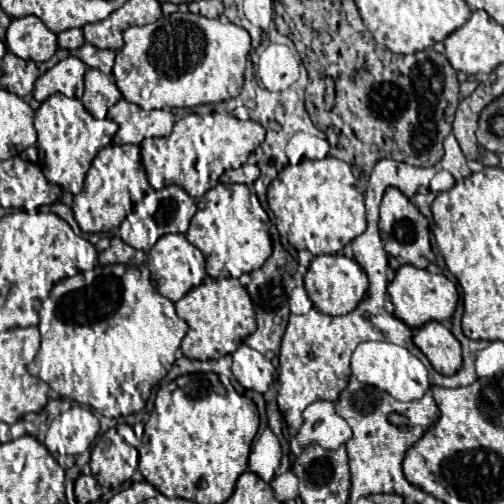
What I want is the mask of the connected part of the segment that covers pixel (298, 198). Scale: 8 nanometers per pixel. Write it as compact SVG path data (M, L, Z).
M327 156L323 160L305 160L299 166L285 166L267 188L267 204L269 204L271 212L275 214L275 224L277 224L279 232L287 234L287 242L295 250L307 248L313 256L337 254L353 238L363 234L365 226L367 226L363 194L357 190L355 182L357 180L355 180L349 164L345 164L343 160L337 160L333 156Z

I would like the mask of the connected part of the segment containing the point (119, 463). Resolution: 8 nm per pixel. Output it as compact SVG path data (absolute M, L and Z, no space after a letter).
M121 423L101 434L91 450L91 472L101 486L117 488L138 469L141 441L133 428Z

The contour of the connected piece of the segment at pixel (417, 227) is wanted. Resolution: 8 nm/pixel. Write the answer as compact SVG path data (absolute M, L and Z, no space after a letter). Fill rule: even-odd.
M389 186L385 190L383 202L381 202L381 240L385 244L385 252L399 260L399 264L411 264L417 268L427 268L435 260L431 252L431 240L429 240L429 222L427 218L417 210L417 206L399 190Z

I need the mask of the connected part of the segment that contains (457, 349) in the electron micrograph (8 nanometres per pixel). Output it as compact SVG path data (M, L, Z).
M427 322L413 334L415 346L429 356L431 366L445 376L461 368L461 344L443 322Z

